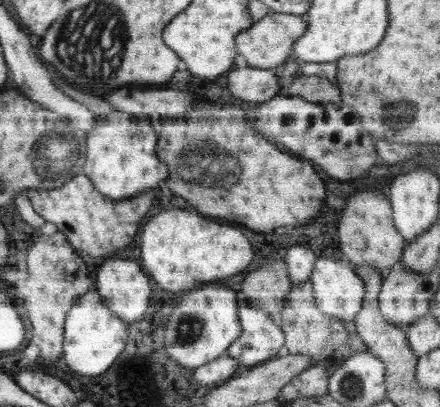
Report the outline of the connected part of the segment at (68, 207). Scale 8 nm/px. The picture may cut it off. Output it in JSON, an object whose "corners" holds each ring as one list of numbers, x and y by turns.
{"corners":[[85,175,69,179,63,186,53,190,25,190,23,192,39,216,53,222,58,231,65,234,69,244,81,253,98,260,111,258,117,250,133,242,143,216,153,206,154,192,147,191,119,202,103,196]]}

